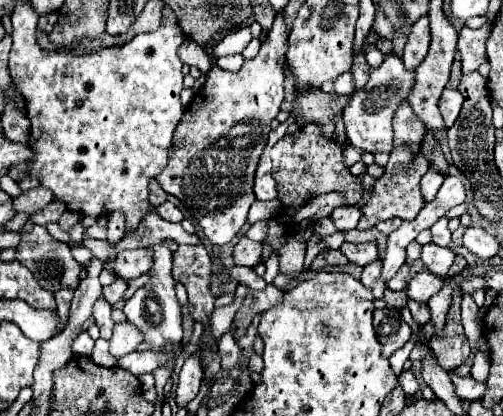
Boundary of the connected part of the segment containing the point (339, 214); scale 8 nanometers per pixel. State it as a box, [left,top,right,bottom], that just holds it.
[330,206,362,230]

